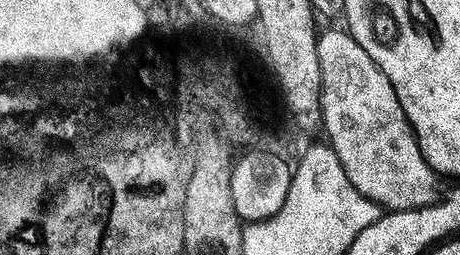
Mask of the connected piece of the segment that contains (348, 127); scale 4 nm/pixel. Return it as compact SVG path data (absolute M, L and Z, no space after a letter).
M346 30L318 36L317 57L323 82L323 125L349 181L387 211L404 211L435 202L437 173L425 161L389 77Z

